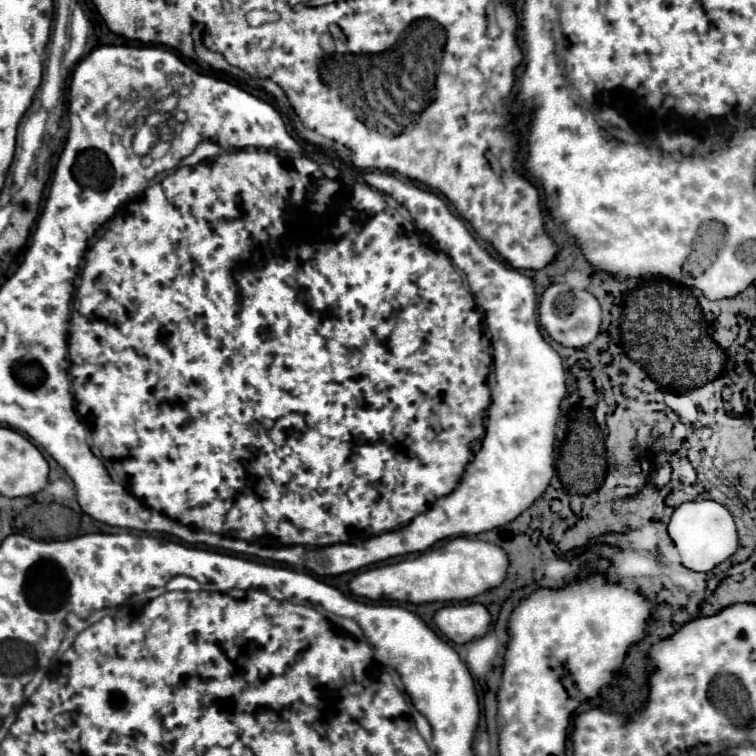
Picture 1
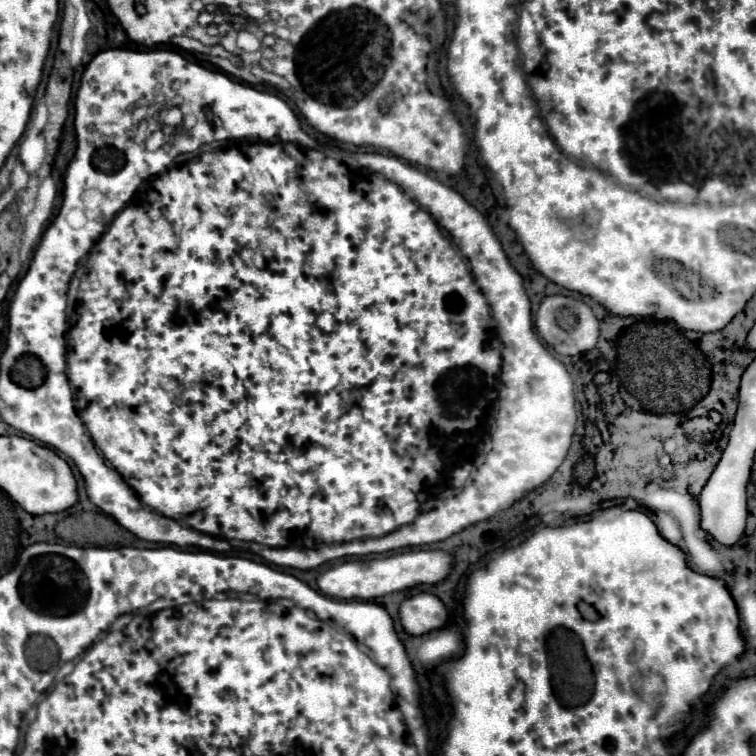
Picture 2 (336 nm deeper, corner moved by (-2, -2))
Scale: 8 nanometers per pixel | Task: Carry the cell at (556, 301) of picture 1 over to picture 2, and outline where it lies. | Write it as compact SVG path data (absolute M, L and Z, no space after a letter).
M548 296L540 302L540 308L536 312L534 318L536 324L536 332L542 340L552 346L558 354L580 354L580 352L588 352L590 348L596 346L598 342L598 320L592 314L590 306L586 306L584 302L578 302L574 298L568 296Z

